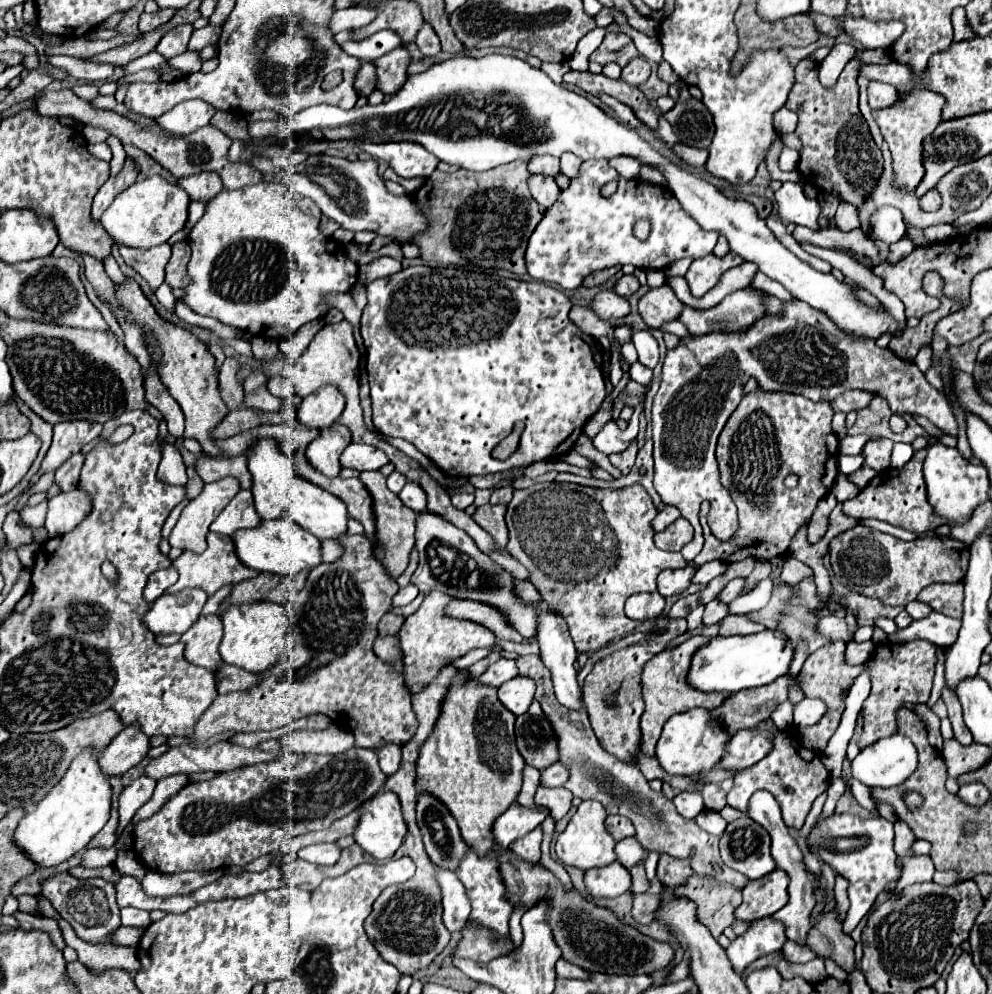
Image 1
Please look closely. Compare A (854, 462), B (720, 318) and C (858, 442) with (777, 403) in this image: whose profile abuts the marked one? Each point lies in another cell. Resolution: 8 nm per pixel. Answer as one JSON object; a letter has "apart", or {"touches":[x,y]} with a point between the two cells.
{"A":{"touches":[837,464]},"B":"apart","C":{"touches":[838,446]}}

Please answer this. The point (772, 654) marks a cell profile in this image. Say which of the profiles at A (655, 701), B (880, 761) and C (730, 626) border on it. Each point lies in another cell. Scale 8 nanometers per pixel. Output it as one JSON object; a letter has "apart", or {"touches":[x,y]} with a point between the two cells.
{"A":{"touches":[696,687]},"B":"apart","C":{"touches":[741,634]}}

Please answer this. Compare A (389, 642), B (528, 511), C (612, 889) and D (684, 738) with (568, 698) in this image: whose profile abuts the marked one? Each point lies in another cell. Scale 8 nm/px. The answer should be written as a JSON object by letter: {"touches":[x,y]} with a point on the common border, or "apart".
{"A":"apart","B":{"touches":[563,621]},"C":"apart","D":"apart"}

